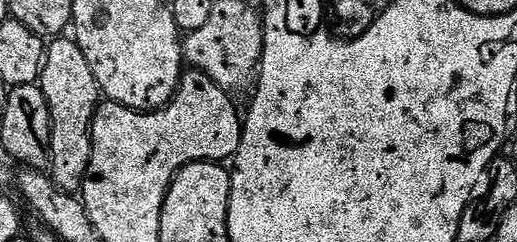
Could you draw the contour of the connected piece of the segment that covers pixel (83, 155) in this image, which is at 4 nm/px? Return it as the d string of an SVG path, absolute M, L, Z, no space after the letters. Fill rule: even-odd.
M57 38L45 49L45 65L41 71L39 87L47 98L49 117L51 118L51 138L49 139L48 175L63 192L80 193L81 184L87 174L87 166L93 149L93 115L97 113L99 89L95 82L95 74L91 74L91 66L87 66L87 58L83 58L83 50L76 39Z

